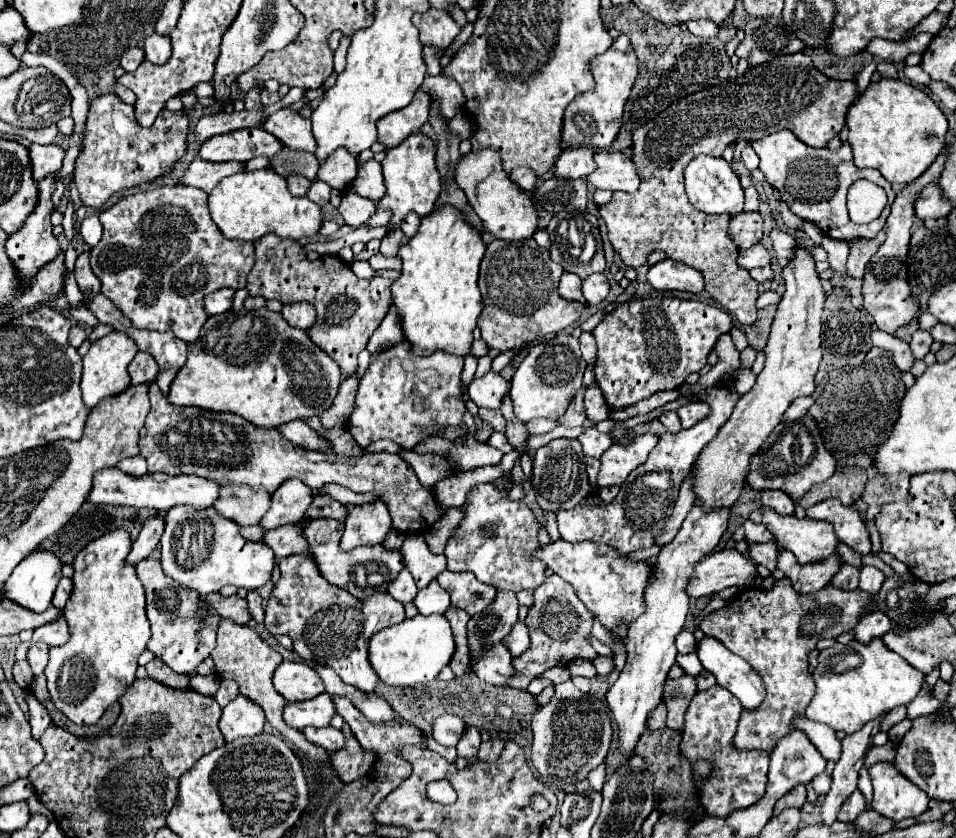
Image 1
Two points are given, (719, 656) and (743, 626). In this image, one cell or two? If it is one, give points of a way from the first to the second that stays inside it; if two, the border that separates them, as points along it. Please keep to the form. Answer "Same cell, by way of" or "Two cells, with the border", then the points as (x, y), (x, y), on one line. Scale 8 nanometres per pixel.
Two cells, with the border (705, 635), (712, 635), (715, 639), (721, 640), (721, 643), (724, 643), (724, 646), (730, 652), (746, 660), (760, 674), (765, 687)

